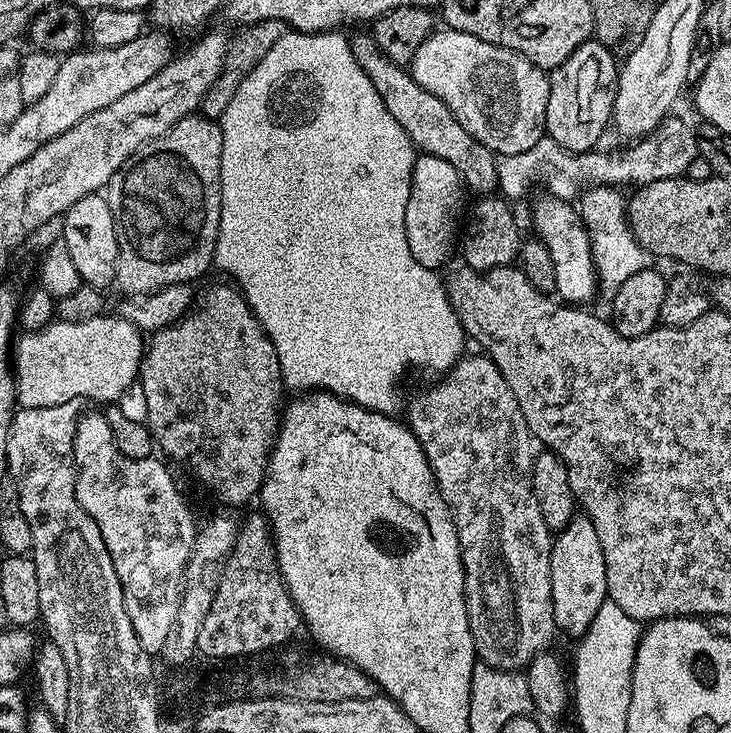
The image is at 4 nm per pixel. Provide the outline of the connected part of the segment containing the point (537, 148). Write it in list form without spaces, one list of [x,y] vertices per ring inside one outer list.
[[[676,114],[669,115],[647,136],[635,141],[621,156],[607,156],[601,150],[591,152],[567,152],[554,138],[545,134],[534,147],[522,154],[501,156],[498,166],[499,195],[517,202],[535,184],[541,184],[552,199],[575,201],[586,186],[639,186],[663,180],[678,180],[685,175],[687,166],[696,159],[697,133]]]

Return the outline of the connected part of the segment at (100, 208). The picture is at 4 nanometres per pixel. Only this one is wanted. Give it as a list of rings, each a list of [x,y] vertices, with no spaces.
[[[100,194],[78,198],[78,202],[74,202],[74,206],[70,206],[64,213],[62,223],[62,238],[66,242],[66,247],[70,249],[72,261],[78,269],[81,281],[101,290],[113,287],[116,284],[118,266],[118,234],[114,214],[107,199]]]

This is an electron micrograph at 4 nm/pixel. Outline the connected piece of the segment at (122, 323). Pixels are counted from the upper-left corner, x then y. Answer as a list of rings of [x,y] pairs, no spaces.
[[[105,314],[98,318],[90,318],[90,322],[51,322],[40,331],[25,331],[24,337],[20,341],[17,339],[14,344],[14,375],[16,378],[16,403],[20,408],[45,408],[46,406],[58,406],[65,404],[71,400],[77,399],[81,402],[87,400],[112,400],[108,402],[116,402],[120,395],[127,390],[128,387],[137,383],[140,375],[140,361],[143,360],[146,351],[146,340],[140,329],[135,328],[130,321],[125,320],[119,314]]]

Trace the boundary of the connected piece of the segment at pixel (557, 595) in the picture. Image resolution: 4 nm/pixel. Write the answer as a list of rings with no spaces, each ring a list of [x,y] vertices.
[[[587,514],[573,516],[565,528],[555,533],[550,554],[550,594],[557,629],[573,638],[582,637],[590,630],[590,622],[594,622],[602,602],[608,599],[606,562],[602,558],[602,546],[598,546],[594,522]]]

